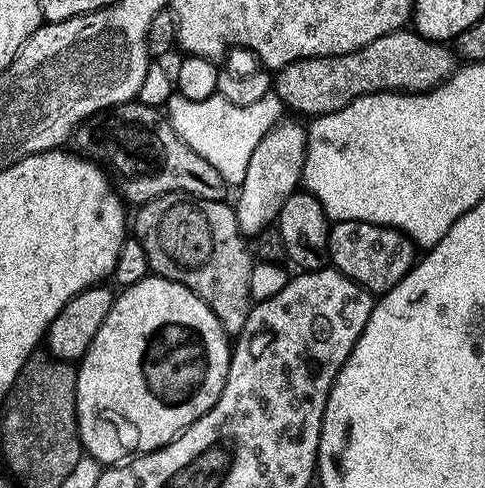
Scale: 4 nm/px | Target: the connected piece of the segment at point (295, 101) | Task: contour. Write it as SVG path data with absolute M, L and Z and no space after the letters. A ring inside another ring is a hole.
M404 28L394 30L377 40L367 44L365 48L354 50L348 54L330 54L320 58L302 58L281 67L273 78L273 93L280 98L288 111L296 110L306 116L318 116L337 112L345 108L353 100L363 94L381 94L384 92L406 92L409 94L422 94L434 86L440 86L450 74L457 69L457 58L454 53L442 42L430 42L415 33L414 29Z

